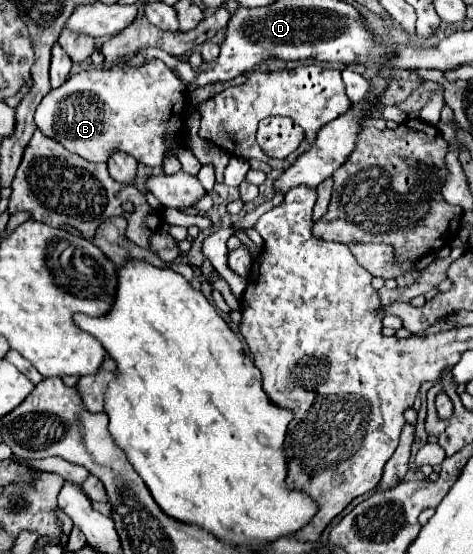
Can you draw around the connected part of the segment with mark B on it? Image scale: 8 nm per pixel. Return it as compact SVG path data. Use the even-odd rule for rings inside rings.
M159 59L137 69L117 63L111 69L81 71L59 89L51 89L37 107L35 123L43 135L59 141L67 151L91 163L107 163L115 151L123 151L143 165L159 167L163 153L169 149L163 135L169 135L173 141L171 149L179 157L183 171L197 175L201 163L189 149L177 143L177 131L183 127L179 113L185 109L185 91L187 87L181 79ZM59 117L61 123L57 123Z

